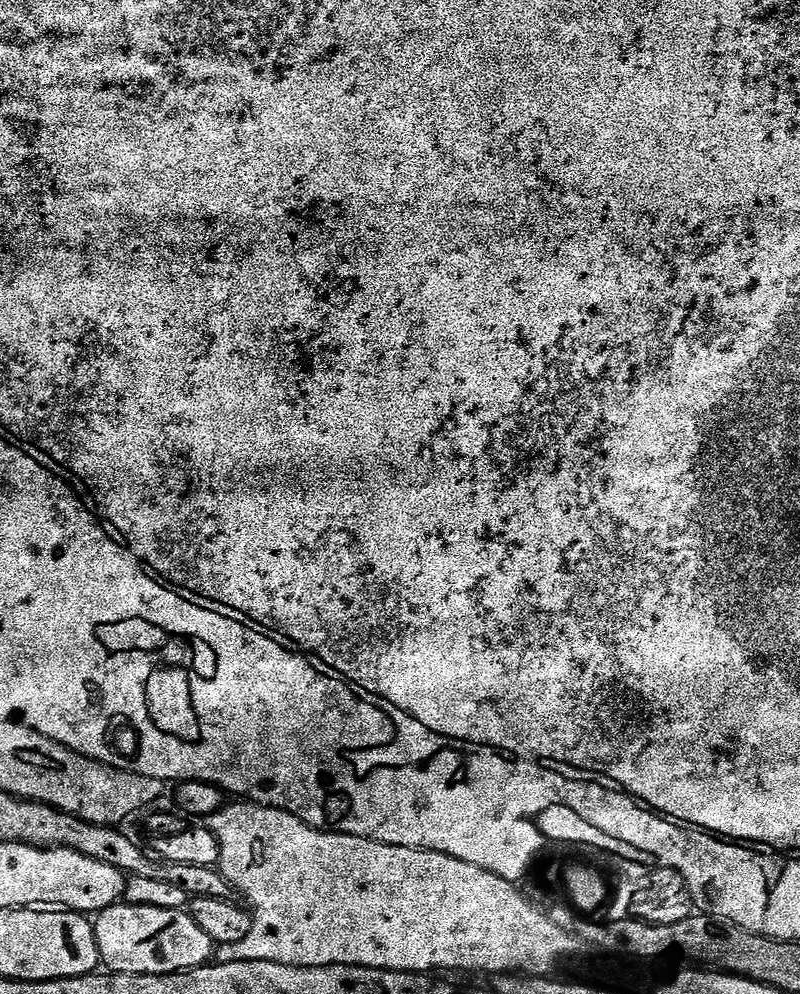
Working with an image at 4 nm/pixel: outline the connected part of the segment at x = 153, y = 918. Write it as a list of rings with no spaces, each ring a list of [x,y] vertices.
[[[117,902],[95,913],[92,929],[98,942],[101,965],[109,973],[122,976],[174,976],[178,972],[190,972],[194,968],[211,965],[218,952],[218,945],[212,941],[210,934],[206,934],[206,930],[202,930],[202,926],[198,926],[198,922],[194,922],[188,910],[162,910],[158,906]]]

